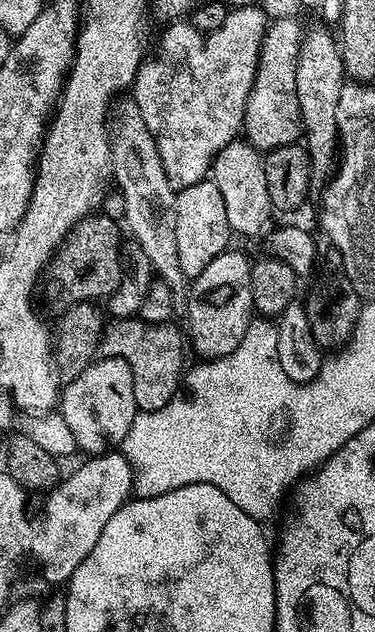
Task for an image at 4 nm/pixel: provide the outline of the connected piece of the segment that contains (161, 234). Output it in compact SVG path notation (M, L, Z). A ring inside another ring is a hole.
M120 98L113 103L110 109L110 135L108 138L112 147L112 175L111 179L120 187L119 199L123 201L122 220L128 223L136 244L140 247L139 255L147 260L149 269L156 272L161 281L169 289L175 290L180 283L185 283L182 266L178 266L178 246L174 246L174 202L177 189L166 178L166 170L162 170L162 158L158 158L158 146L154 142L154 134L142 122L142 110L138 110L135 99Z

